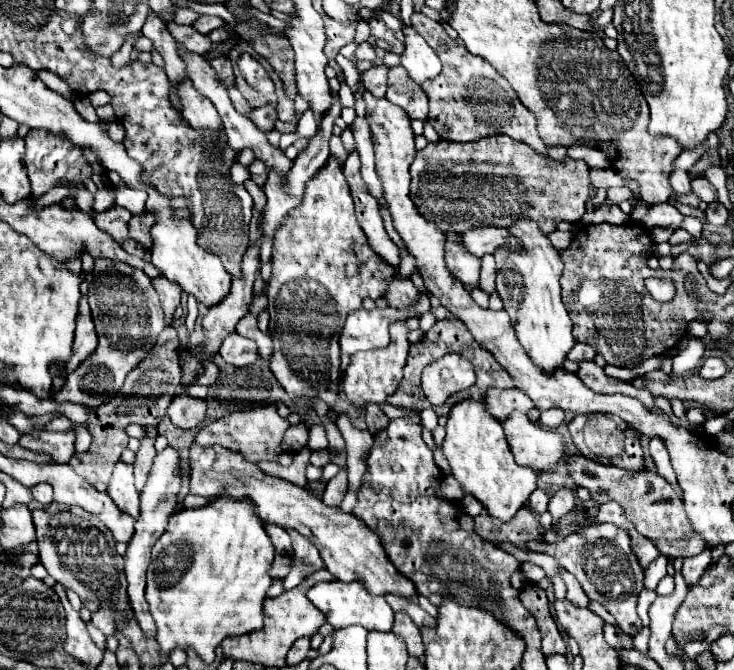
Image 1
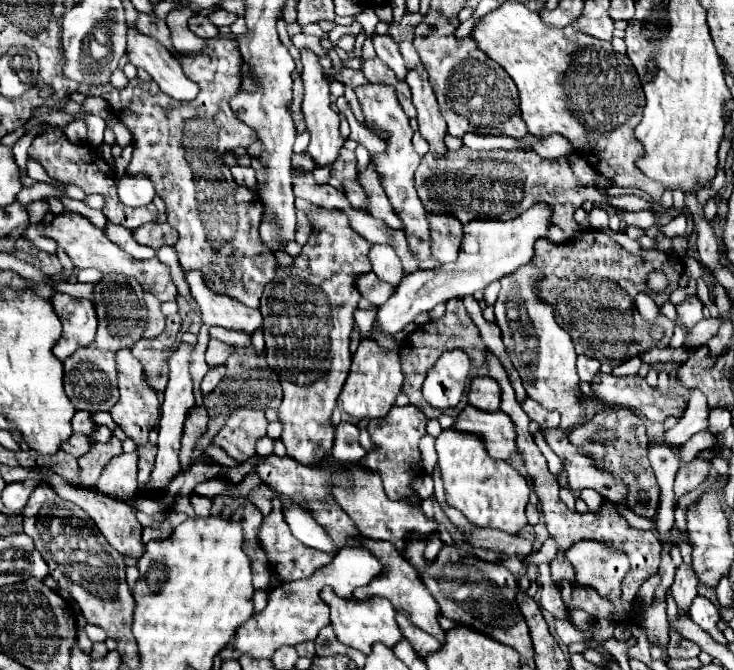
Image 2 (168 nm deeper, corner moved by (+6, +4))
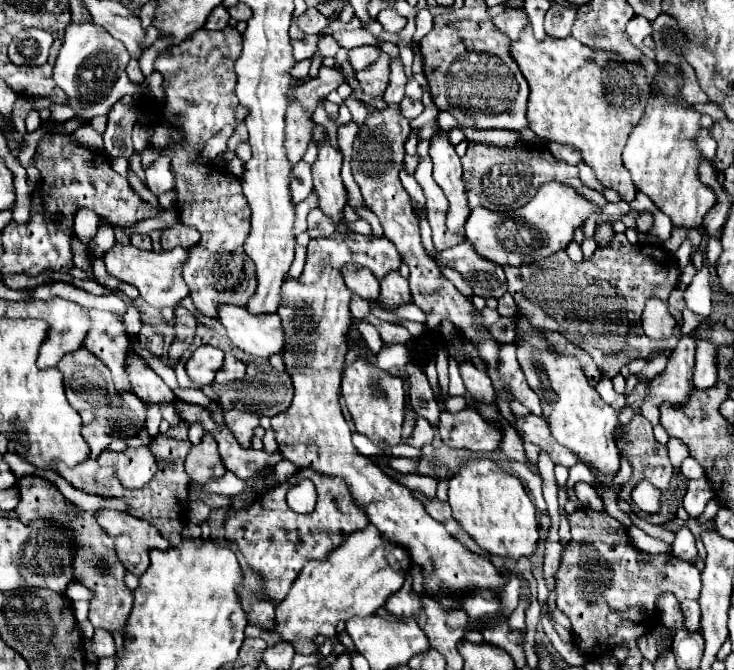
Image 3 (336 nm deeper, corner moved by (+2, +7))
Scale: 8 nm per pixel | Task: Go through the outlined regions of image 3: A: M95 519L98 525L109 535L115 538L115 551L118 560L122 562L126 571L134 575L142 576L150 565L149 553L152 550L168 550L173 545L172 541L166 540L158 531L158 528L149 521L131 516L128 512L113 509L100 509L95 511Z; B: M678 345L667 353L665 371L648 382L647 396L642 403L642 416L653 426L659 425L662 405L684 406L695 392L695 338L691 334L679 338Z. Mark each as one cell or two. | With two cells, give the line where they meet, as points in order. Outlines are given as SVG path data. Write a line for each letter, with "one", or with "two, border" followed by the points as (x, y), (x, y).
A: one
B: one

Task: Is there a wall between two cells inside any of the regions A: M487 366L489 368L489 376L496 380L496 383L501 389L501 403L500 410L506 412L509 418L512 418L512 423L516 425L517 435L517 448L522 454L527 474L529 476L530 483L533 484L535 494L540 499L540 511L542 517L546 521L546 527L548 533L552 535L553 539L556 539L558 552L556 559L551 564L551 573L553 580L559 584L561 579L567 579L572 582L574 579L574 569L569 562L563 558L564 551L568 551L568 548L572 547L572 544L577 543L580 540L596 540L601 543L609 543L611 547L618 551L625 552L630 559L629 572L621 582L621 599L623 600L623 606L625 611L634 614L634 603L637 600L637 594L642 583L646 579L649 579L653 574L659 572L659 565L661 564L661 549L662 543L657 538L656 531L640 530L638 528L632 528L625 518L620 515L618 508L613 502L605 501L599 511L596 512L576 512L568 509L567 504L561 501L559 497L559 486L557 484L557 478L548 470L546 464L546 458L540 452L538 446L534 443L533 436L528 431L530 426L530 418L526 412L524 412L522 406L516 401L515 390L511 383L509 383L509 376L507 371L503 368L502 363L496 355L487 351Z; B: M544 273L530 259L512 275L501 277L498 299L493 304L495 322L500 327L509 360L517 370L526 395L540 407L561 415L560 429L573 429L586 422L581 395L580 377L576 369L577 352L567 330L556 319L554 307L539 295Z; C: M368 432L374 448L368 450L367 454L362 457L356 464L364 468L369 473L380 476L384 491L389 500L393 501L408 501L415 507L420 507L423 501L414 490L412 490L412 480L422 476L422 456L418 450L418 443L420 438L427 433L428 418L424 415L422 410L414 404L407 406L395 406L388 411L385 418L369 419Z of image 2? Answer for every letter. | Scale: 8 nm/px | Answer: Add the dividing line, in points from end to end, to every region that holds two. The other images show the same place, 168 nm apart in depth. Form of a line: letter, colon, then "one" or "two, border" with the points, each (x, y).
A: one
B: one
C: one

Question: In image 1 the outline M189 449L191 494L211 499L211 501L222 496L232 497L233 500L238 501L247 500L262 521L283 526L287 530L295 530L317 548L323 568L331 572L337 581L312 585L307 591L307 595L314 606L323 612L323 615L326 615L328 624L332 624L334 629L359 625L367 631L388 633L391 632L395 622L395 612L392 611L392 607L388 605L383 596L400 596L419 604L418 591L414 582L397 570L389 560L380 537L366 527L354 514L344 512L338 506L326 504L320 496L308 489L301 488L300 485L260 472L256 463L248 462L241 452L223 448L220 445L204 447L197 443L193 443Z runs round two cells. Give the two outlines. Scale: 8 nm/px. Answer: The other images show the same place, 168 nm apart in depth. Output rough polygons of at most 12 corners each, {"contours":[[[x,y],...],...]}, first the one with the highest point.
{"contours":[[[193,443],[190,493],[247,500],[295,530],[337,581],[418,602],[414,582],[354,514]],[[320,582],[307,595],[334,629],[388,633],[395,612],[361,582]]]}

